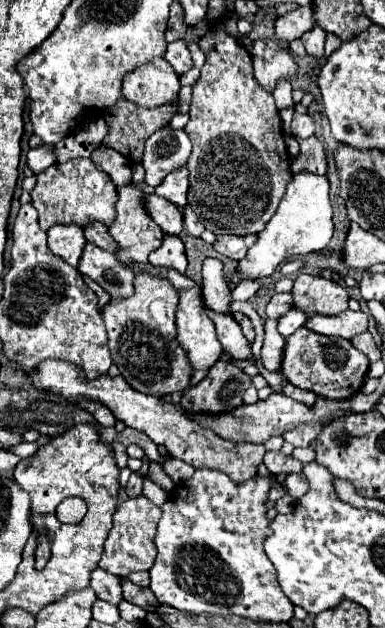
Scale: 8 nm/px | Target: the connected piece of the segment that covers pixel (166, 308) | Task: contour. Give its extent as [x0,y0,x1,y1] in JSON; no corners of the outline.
[101,274,193,396]

